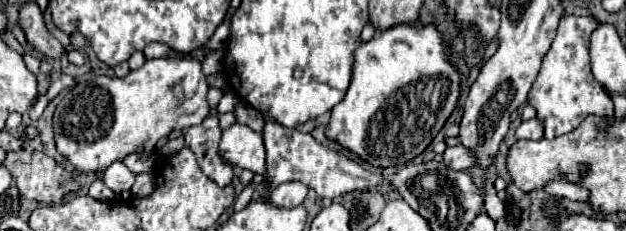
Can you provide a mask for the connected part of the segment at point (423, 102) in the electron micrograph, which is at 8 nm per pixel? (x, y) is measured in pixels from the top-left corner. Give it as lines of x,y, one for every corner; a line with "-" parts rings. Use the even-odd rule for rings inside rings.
401,24
383,32
375,32
369,42
355,50
351,86
347,88
345,98
331,110
325,136
373,166
389,168
407,164
431,144
457,104
461,74
451,66
447,56
449,48
445,46
445,40
437,28
415,28

